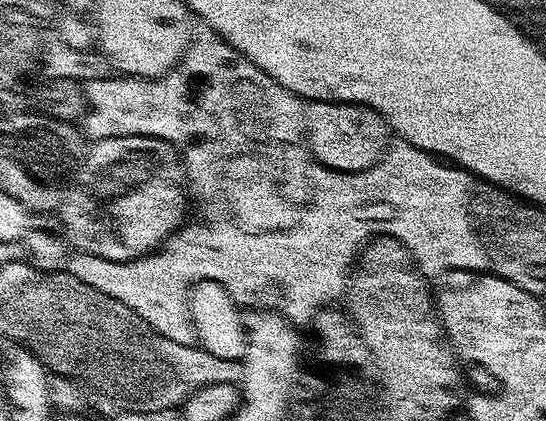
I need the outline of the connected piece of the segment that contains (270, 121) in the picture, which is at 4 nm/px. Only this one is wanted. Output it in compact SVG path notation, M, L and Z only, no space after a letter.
M204 28L200 34L193 37L188 51L184 57L176 63L173 70L169 70L163 78L133 78L131 76L105 76L87 83L83 87L85 100L88 102L88 109L82 119L82 130L89 139L95 140L106 137L134 136L141 134L150 138L161 138L166 140L171 146L175 146L180 151L184 160L184 170L186 188L202 213L200 220L187 221L179 229L171 234L161 247L150 254L145 254L134 261L114 262L102 260L102 256L93 254L73 253L66 263L67 273L72 274L82 284L88 284L90 288L97 288L106 296L113 296L120 300L128 308L134 309L142 319L146 320L162 336L174 340L178 344L191 345L195 341L195 330L189 316L188 294L192 287L198 282L216 282L222 284L227 290L227 294L235 300L236 304L242 308L254 305L258 300L258 294L262 294L274 286L281 290L286 298L282 312L284 316L295 327L309 327L316 317L318 311L327 309L335 298L343 299L348 288L348 275L362 249L362 247L373 236L387 236L398 238L402 245L406 247L412 255L419 271L425 276L439 276L445 274L447 270L474 270L484 272L489 269L486 248L480 242L476 230L472 226L472 217L468 211L468 201L472 195L474 185L473 175L467 170L439 157L427 154L424 150L419 150L414 144L403 140L396 140L389 145L384 154L372 167L357 174L342 174L338 170L332 170L329 166L323 166L317 162L309 150L304 136L304 108L305 103L301 95L291 94L287 86L278 84L267 74L265 70L259 70L255 62L245 60L240 53L232 46L228 45L225 39L219 34Z

